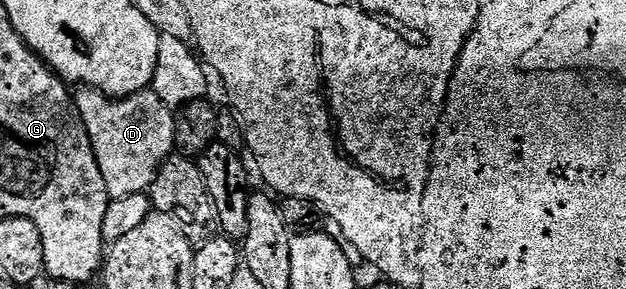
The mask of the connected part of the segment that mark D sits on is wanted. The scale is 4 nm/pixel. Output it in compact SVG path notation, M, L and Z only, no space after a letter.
M80 88L74 97L88 129L98 168L102 168L109 199L145 193L176 145L173 107L167 106L151 89L131 94L129 98L110 98L100 90Z

